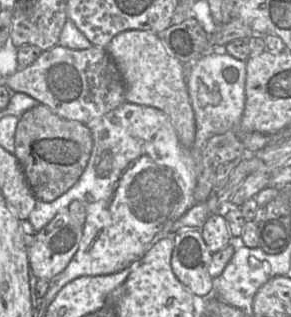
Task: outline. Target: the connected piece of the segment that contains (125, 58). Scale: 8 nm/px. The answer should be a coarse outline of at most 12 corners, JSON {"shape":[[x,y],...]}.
{"shape":[[115,35],[106,50],[126,102],[166,113],[191,148],[186,68],[160,36]]}

